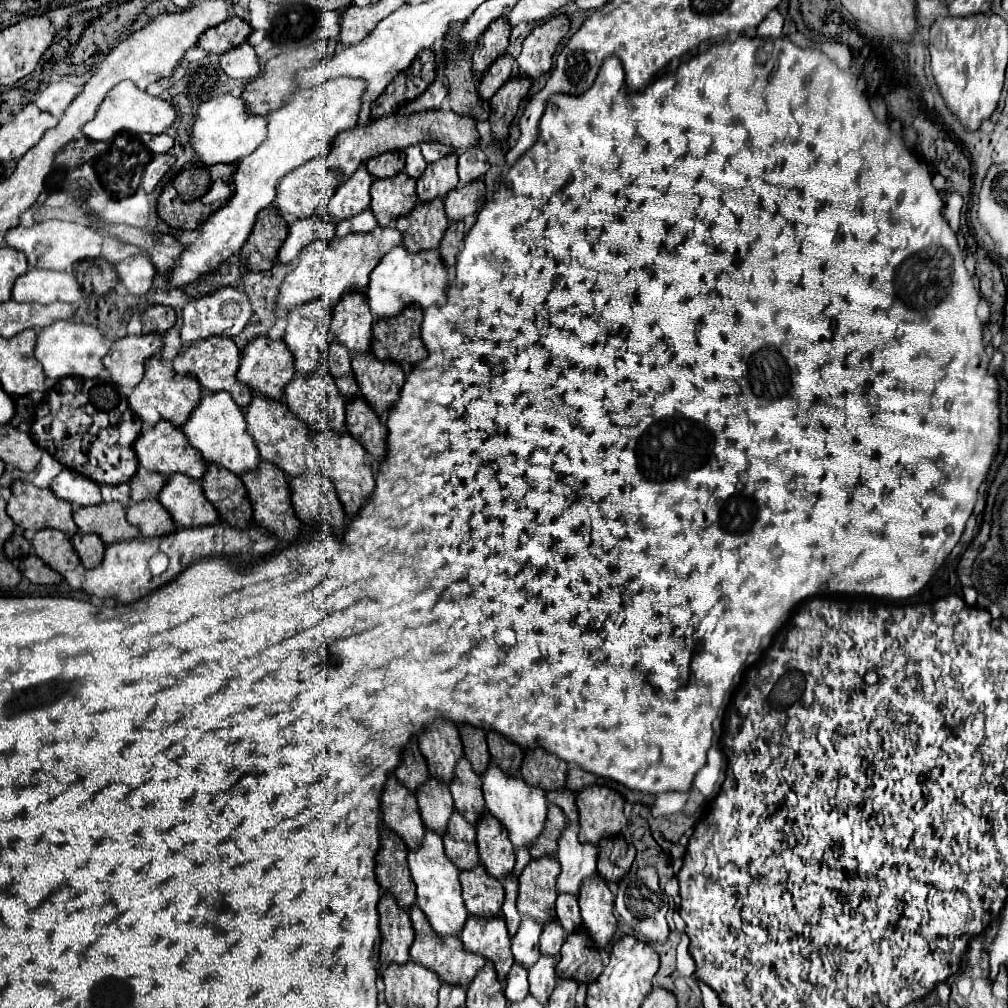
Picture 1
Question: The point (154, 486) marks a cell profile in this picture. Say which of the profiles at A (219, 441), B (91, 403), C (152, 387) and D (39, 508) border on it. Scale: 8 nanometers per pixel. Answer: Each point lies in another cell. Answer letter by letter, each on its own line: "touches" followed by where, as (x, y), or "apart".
A: apart
B: touches (134, 474)
C: apart
D: apart

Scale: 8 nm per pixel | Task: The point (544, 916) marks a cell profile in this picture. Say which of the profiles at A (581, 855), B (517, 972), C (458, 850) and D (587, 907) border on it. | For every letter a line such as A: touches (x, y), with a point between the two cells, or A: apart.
A: touches (559, 873)
B: apart
C: apart
D: apart

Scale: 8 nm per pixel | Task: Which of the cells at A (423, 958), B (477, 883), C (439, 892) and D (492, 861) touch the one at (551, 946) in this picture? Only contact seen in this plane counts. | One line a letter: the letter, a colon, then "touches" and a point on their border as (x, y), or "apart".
A: apart
B: apart
C: apart
D: apart

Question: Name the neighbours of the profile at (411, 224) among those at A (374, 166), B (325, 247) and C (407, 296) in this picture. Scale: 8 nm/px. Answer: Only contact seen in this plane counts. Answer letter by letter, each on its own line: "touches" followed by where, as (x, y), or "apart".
A: apart
B: touches (400, 232)
C: touches (418, 250)

